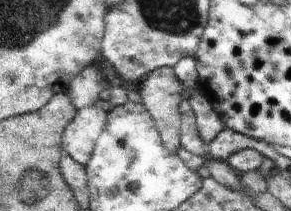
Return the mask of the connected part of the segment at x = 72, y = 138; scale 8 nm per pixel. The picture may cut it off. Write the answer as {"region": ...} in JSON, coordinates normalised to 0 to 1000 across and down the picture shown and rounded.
{"region":[[[340,493],[271,517],[268,550],[227,611],[213,682],[258,768],[285,787],[306,768],[333,659],[364,607],[371,559],[375,531],[340,507]]]}

